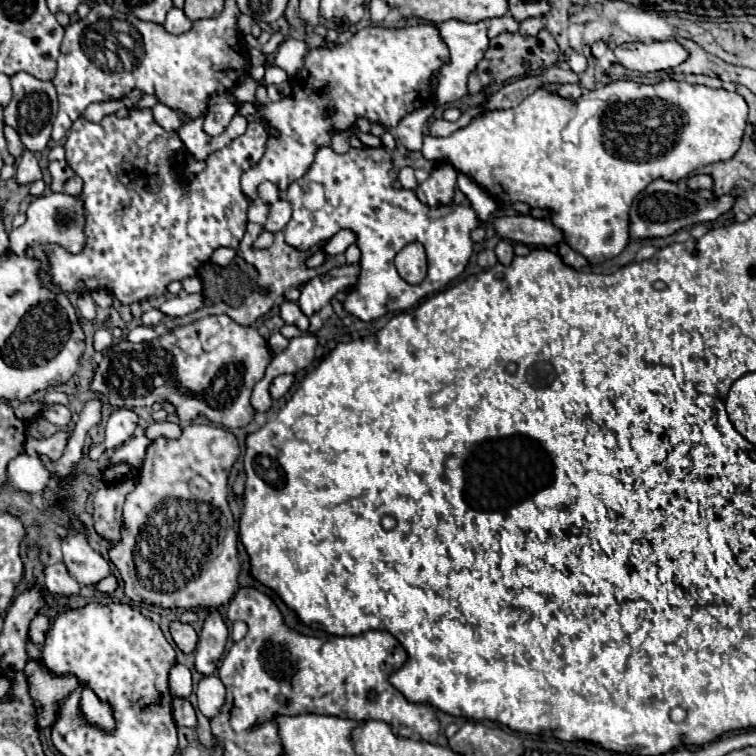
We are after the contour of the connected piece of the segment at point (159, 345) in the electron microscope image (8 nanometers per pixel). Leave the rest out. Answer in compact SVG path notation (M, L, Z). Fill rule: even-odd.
M212 315L194 321L184 327L150 341L150 343L130 343L122 339L104 351L102 361L94 373L92 389L104 397L114 407L150 407L152 403L172 403L180 421L188 423L196 417L206 417L212 423L224 427L244 427L252 421L254 409L250 407L250 395L254 385L264 377L266 367L272 359L268 343L254 327L236 325L228 315Z

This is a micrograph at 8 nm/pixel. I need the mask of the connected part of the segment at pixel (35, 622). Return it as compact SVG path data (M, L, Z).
M36 615L30 623L30 639L36 643L36 645L42 645L44 643L44 635L50 627L50 619L46 615Z

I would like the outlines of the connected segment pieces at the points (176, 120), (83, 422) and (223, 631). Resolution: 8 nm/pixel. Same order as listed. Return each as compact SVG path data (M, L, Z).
M156 103L152 107L152 115L154 115L154 121L166 131L176 131L184 123L178 113L172 113L172 109L168 109L166 105L160 105L160 103Z
M92 399L86 403L86 407L78 415L78 423L74 425L74 433L88 433L94 425L100 423L102 419L102 399Z
M214 609L206 615L200 641L196 645L196 669L202 675L212 675L216 671L216 665L224 653L226 641L228 641L226 623L222 621L220 611Z

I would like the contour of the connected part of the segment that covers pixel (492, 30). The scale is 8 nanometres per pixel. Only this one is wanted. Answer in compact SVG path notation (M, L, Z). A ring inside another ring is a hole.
M502 15L502 17L496 17L496 19L490 19L488 21L488 37L496 37L504 31L508 33L514 33L518 29L518 23L512 19L512 15Z

